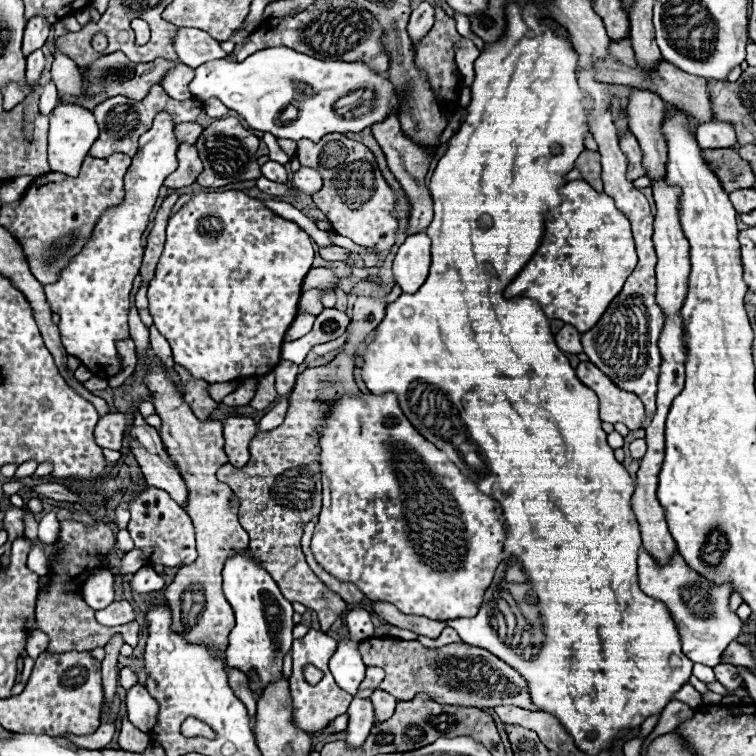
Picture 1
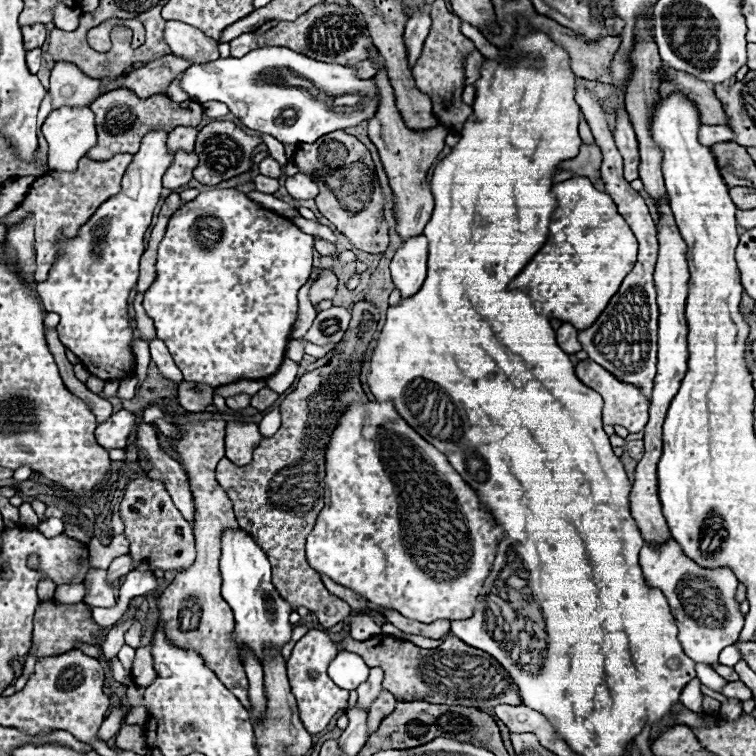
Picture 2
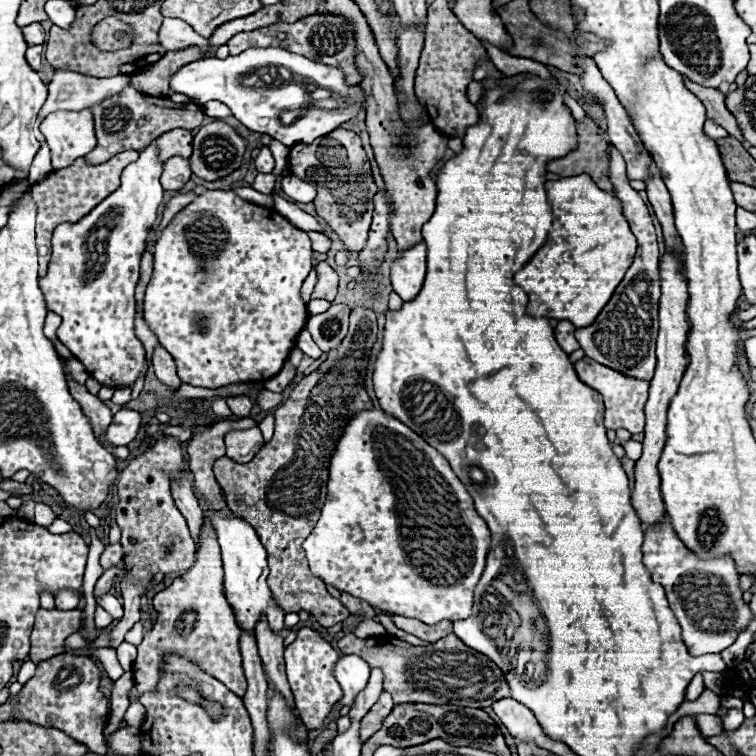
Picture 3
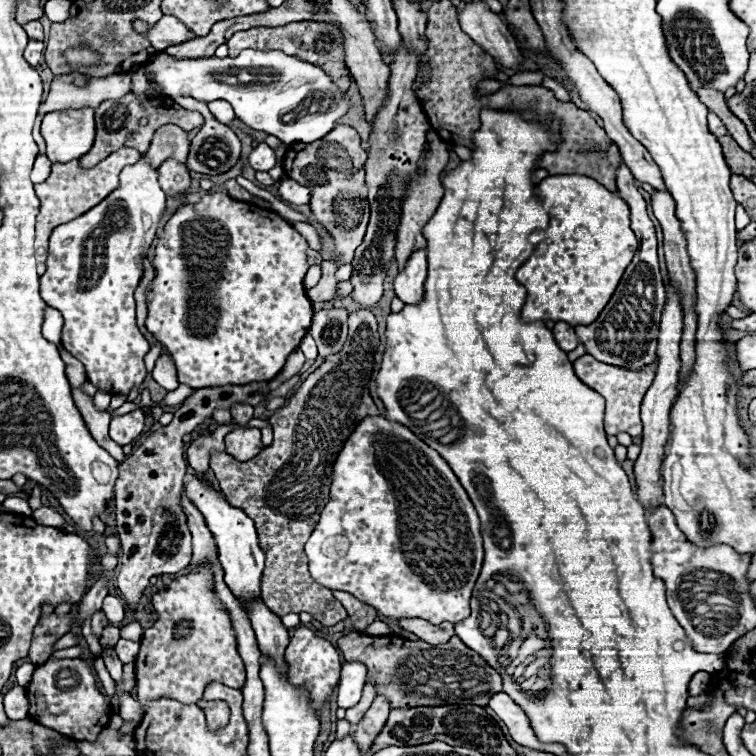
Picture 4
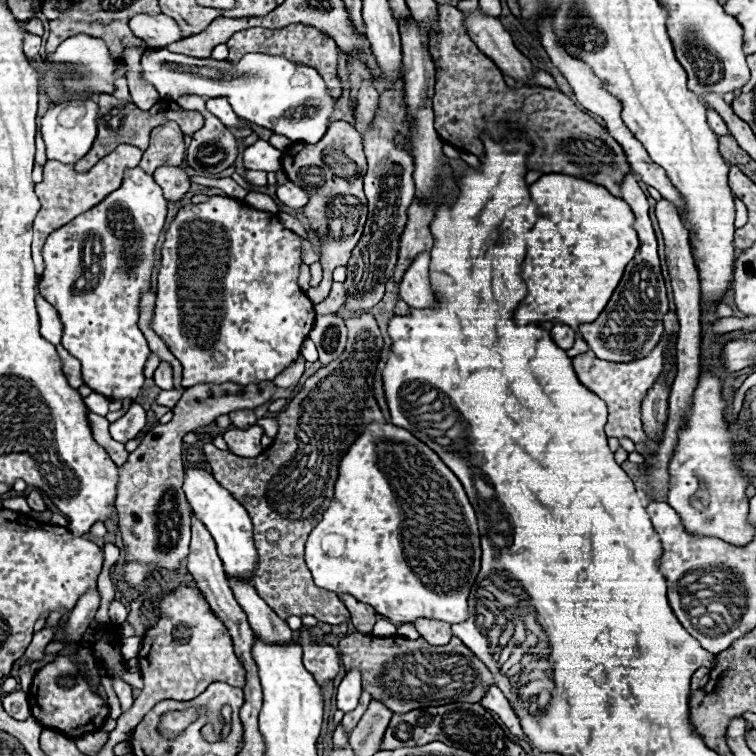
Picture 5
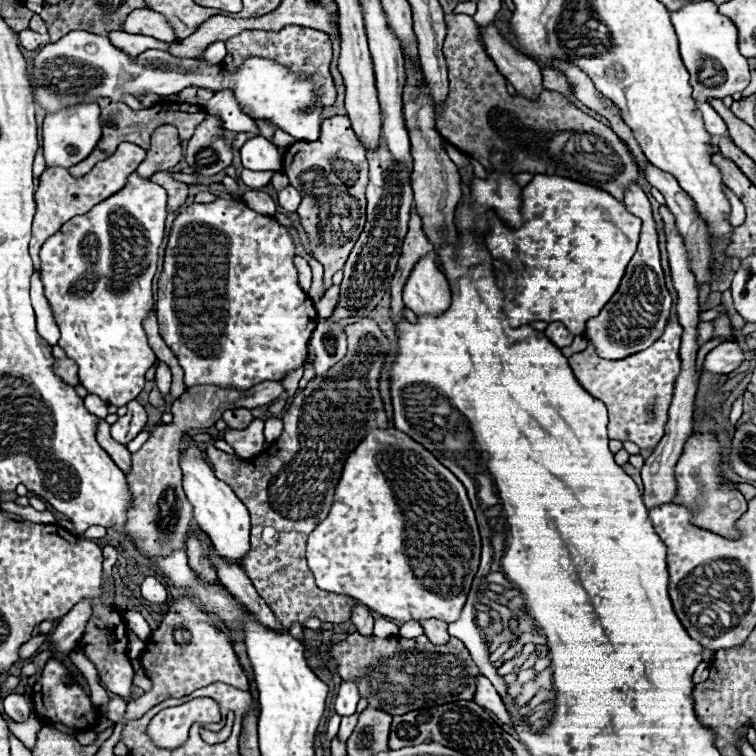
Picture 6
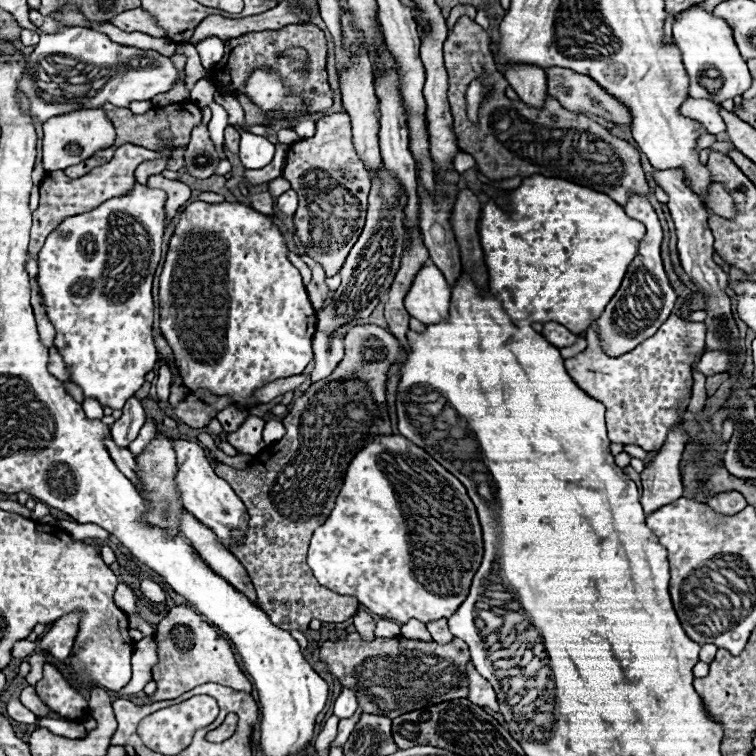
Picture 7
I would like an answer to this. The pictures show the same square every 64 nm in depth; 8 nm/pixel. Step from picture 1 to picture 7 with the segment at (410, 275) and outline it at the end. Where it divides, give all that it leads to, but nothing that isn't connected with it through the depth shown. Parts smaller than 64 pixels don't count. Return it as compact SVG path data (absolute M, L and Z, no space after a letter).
M430 260L416 274L404 304L410 316L418 318L424 324L446 320L450 308L450 288L442 272L438 272Z

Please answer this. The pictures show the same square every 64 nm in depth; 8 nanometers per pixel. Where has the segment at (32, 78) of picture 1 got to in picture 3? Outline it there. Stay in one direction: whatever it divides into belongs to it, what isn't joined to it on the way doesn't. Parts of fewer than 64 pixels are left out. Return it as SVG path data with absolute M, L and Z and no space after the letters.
M44 44L28 46L28 50L26 50L26 60L34 70L38 70L40 64L42 64L42 52L44 52Z

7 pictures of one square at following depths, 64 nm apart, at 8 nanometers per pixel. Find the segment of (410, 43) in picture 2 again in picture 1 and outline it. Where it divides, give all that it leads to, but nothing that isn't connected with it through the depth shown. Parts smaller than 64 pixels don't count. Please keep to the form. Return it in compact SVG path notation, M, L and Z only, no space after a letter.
M420 2L414 10L412 10L412 16L410 16L410 22L408 22L408 36L414 44L414 48L418 46L418 42L426 36L426 32L430 32L432 24L434 24L434 6L428 4L428 2Z

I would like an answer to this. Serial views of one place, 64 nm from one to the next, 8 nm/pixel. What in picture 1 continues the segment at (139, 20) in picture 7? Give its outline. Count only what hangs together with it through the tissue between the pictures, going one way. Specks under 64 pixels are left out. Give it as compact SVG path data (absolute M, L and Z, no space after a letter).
M180 26L174 36L174 50L178 60L190 68L198 68L206 60L226 58L226 52L220 48L220 42L214 40L210 34L198 28Z

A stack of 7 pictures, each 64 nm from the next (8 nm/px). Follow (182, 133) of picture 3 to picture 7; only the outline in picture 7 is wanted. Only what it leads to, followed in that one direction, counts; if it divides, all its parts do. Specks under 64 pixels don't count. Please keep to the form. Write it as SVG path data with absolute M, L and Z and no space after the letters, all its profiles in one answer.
M154 160L154 162L146 162L146 164L140 164L134 172L134 178L138 184L146 184L146 180L152 176L152 174L160 174L164 168L166 168L166 160Z

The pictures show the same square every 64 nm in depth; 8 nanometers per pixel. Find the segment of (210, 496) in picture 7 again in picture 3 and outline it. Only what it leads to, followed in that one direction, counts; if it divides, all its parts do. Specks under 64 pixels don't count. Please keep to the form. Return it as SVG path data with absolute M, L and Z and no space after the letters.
M210 512L210 522L216 530L216 538L222 548L222 564L224 564L224 594L230 602L230 606L236 612L236 620L244 630L254 632L254 624L264 616L274 628L274 632L284 632L284 612L276 606L276 602L270 596L266 576L268 576L268 564L266 564L266 550L260 544L254 528L238 514L222 514L222 512Z

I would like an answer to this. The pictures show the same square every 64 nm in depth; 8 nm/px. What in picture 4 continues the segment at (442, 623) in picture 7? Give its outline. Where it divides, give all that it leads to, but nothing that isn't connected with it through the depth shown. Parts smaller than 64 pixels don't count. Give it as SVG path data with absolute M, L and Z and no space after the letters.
M410 618L410 620L400 620L398 622L400 628L408 628L410 632L414 632L420 640L436 646L436 644L446 644L452 636L454 636L454 628L452 624L430 624L426 620L418 620L418 618Z

